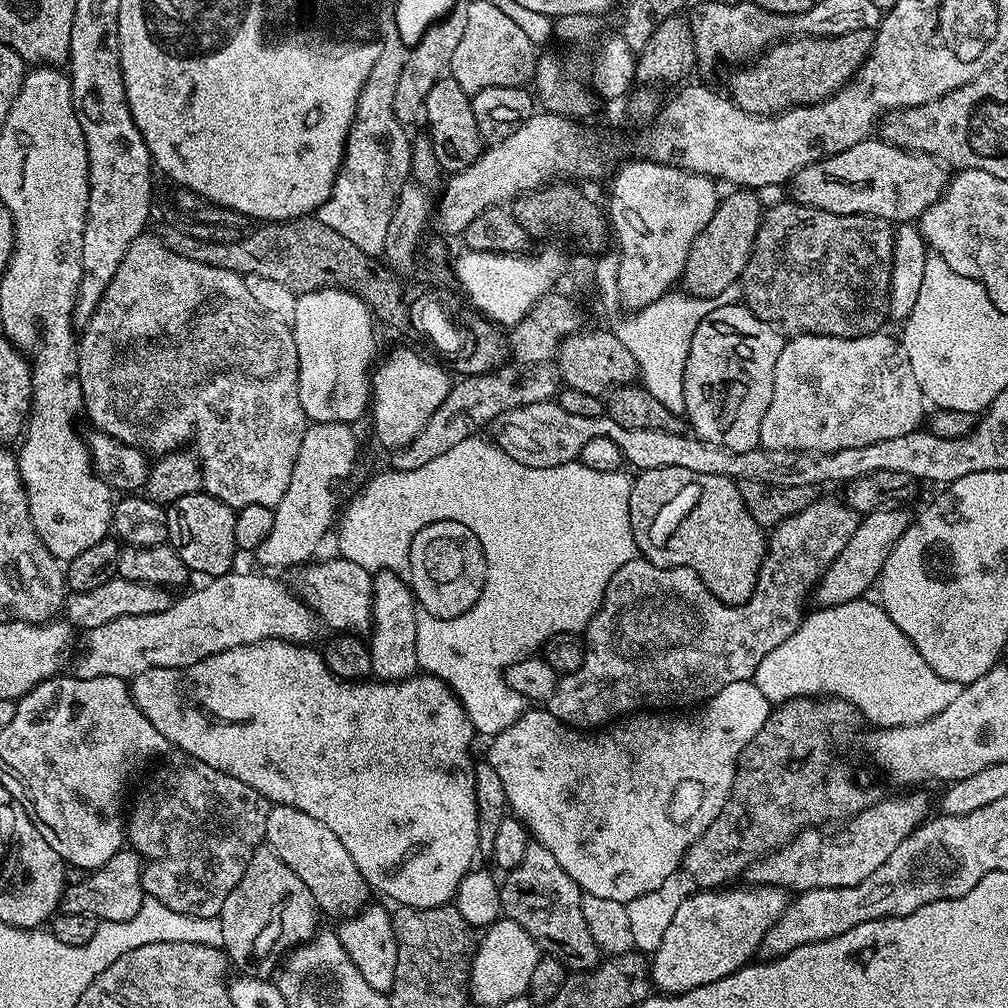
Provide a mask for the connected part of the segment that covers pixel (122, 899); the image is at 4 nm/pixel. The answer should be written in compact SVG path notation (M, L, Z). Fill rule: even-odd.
M121 850L114 854L100 868L91 869L85 880L77 884L69 883L64 895L60 898L60 908L70 914L86 914L96 921L126 922L134 916L146 899L142 886L142 870L144 869L140 855L131 850Z

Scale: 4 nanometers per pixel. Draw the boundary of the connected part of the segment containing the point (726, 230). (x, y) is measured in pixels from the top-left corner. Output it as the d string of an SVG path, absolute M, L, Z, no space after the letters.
M737 190L730 194L730 198L717 203L710 222L702 226L702 234L694 238L690 254L686 258L682 285L684 284L683 291L687 295L711 300L718 298L727 288L733 287L739 281L752 253L761 215L759 195L752 190Z

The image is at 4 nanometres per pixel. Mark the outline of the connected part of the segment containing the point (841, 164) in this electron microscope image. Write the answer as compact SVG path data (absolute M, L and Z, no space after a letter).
M869 138L842 150L833 156L826 156L808 166L802 166L790 180L790 196L797 204L805 204L818 210L830 210L834 214L866 214L889 222L912 222L928 209L946 187L945 169L939 160L901 148L883 138Z

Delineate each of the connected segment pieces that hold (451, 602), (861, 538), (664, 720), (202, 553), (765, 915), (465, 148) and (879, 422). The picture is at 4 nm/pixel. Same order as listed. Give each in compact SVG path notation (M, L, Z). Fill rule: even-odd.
M439 520L427 524L410 542L406 580L416 603L437 620L453 620L467 614L478 602L486 582L486 558L482 542L462 522Z
M881 506L874 512L867 513L861 519L860 525L854 530L850 542L830 562L830 566L822 574L822 578L814 589L814 600L822 608L833 608L851 600L859 600L865 595L868 587L875 585L880 578L882 566L886 566L886 558L890 558L890 550L902 538L902 534L910 523L909 509L904 506Z
M752 680L730 682L730 686L705 700L695 710L688 710L683 714L628 714L609 723L603 730L581 730L571 727L554 718L554 714L543 707L532 706L520 715L518 722L502 730L489 743L492 745L488 748L486 763L494 766L498 778L502 778L502 790L508 799L511 815L523 822L524 827L534 837L535 843L546 846L546 850L554 854L558 866L562 866L562 870L566 870L566 874L574 878L581 893L598 898L614 898L614 902L628 905L634 898L650 894L650 890L662 886L662 882L666 882L670 874L681 871L688 847L707 830L710 822L714 822L714 818L718 818L718 814L726 806L736 777L738 758L744 747L754 738L754 734L762 730L773 707L766 694L762 694L762 690L758 690L758 686Z
M201 490L178 498L178 502L167 505L168 539L167 543L182 558L189 573L201 572L204 578L224 576L233 571L232 564L238 557L234 542L234 518L236 512L228 504Z
M736 887L697 890L678 906L662 938L662 946L650 956L657 993L675 994L710 986L710 982L718 982L743 968L755 957L752 956L755 952L761 951L766 934L788 909L789 897L783 888Z
M441 78L434 82L434 86L430 86L430 94L426 94L424 99L422 116L426 124L428 120L426 135L432 141L434 154L445 173L461 172L484 151L486 142L480 137L478 122L474 122L472 96L464 92L456 80Z
M885 334L859 336L858 338L838 338L837 336L793 336L787 341L778 354L778 362L774 366L774 394L770 398L770 406L766 410L766 418L762 418L759 447L770 450L786 450L787 452L837 452L850 446L870 446L870 442L882 442L890 438L902 438L902 434L917 431L926 420L926 401L918 386L918 378L914 378L914 370L910 370L910 358L906 358L904 345L899 339Z

